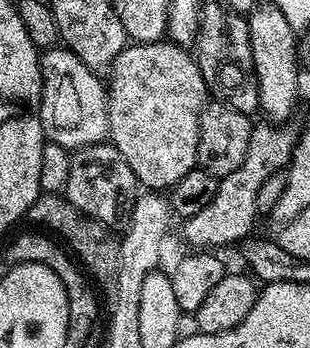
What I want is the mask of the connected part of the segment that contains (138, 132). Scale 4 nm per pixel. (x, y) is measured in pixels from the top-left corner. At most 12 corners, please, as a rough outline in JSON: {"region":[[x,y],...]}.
{"region":[[123,49],[106,85],[110,143],[147,190],[199,158],[198,59]]}

